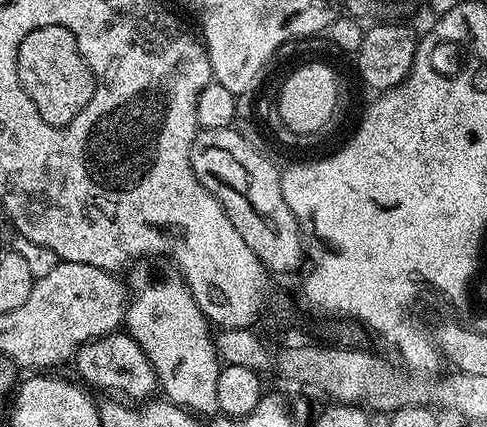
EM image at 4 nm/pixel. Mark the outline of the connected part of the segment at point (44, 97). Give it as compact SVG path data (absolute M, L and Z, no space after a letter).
M44 26L38 30L32 30L31 34L20 44L17 50L17 77L20 84L27 90L32 98L37 113L44 122L48 122L54 128L62 128L67 125L88 104L95 89L95 78L87 60L80 54L78 37L64 26Z

